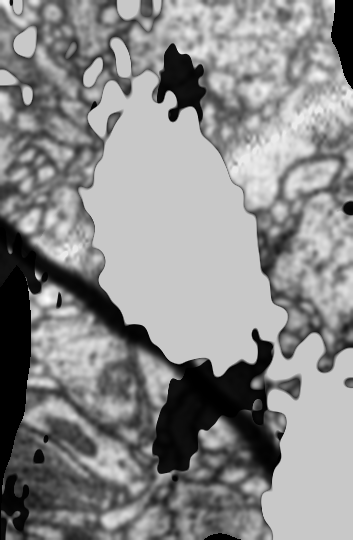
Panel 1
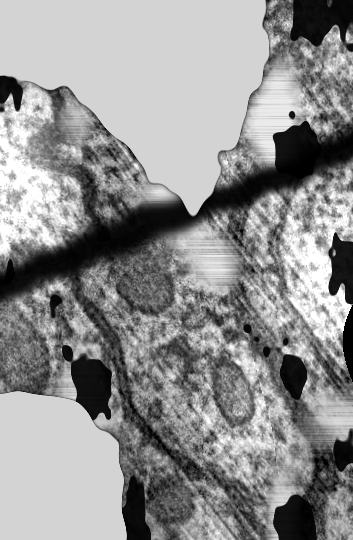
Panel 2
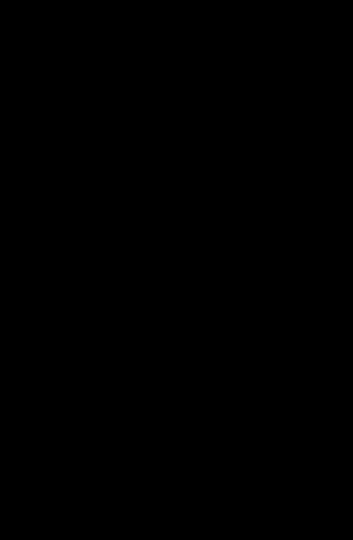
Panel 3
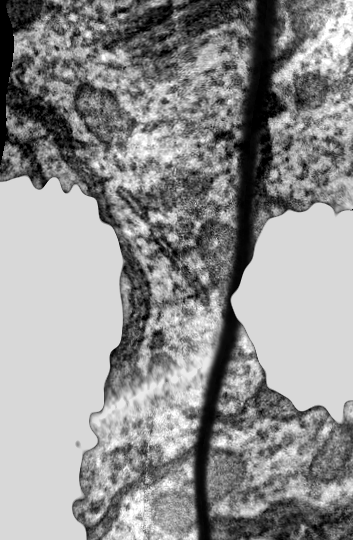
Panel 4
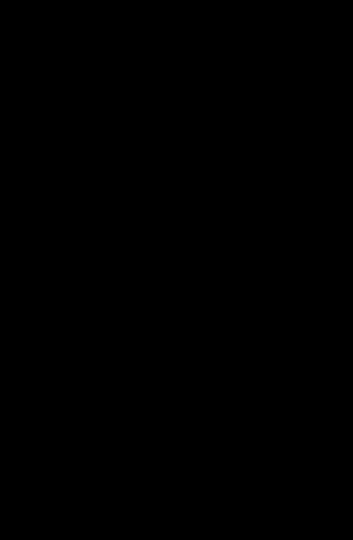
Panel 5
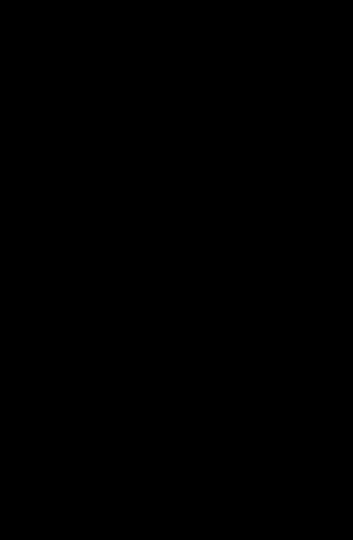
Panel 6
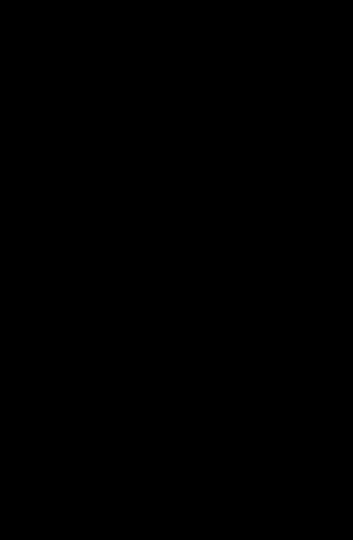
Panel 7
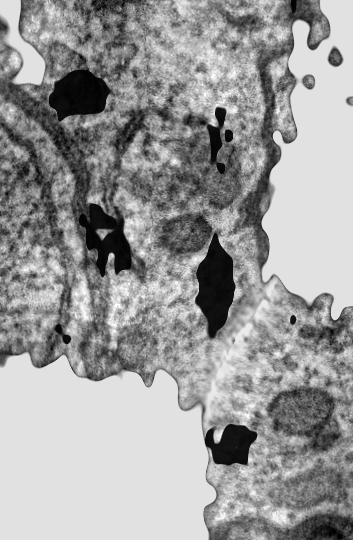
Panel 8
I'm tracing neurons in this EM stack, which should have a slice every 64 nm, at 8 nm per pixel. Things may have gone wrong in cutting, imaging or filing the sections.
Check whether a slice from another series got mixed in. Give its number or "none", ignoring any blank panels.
1

